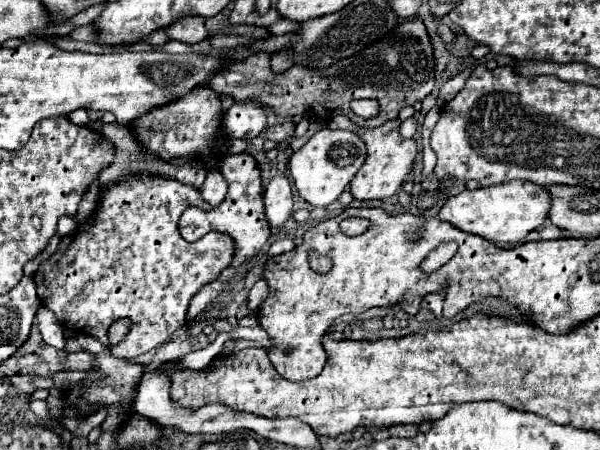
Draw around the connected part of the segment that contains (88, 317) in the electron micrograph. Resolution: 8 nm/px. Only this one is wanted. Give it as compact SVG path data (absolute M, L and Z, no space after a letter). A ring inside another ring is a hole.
M151 172L119 176L103 194L103 202L97 202L89 220L77 224L71 234L63 236L57 252L49 260L45 260L33 274L41 304L55 312L63 328L93 336L107 346L109 326L121 318L129 318L129 334L119 344L109 346L111 354L117 358L135 358L165 344L173 336L173 332L185 324L187 308L193 294L207 282L217 278L221 270L231 264L235 250L233 238L221 232L209 232L197 242L183 240L177 224L179 216L189 206L197 206L203 210L211 208L201 198L201 192L197 188L181 184L177 180L163 178Z

